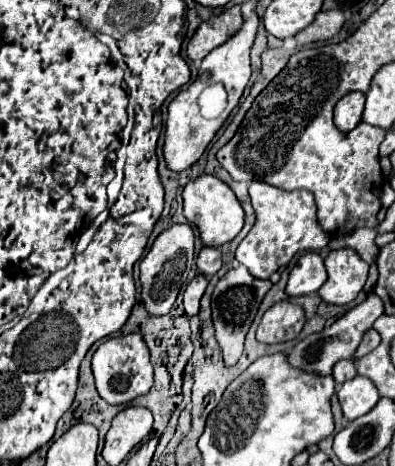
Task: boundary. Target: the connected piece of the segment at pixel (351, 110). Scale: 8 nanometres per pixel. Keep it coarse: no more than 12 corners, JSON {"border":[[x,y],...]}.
{"border":[[349,92],[337,102],[333,122],[349,132],[361,122],[365,94]]}

